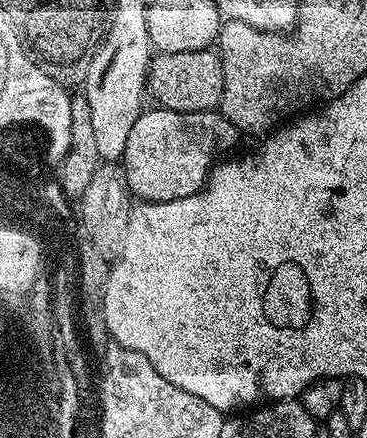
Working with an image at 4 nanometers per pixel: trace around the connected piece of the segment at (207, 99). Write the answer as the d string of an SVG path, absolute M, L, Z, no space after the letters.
M215 49L196 52L157 53L150 63L147 87L163 109L188 111L215 110L222 102L224 74L221 55Z

